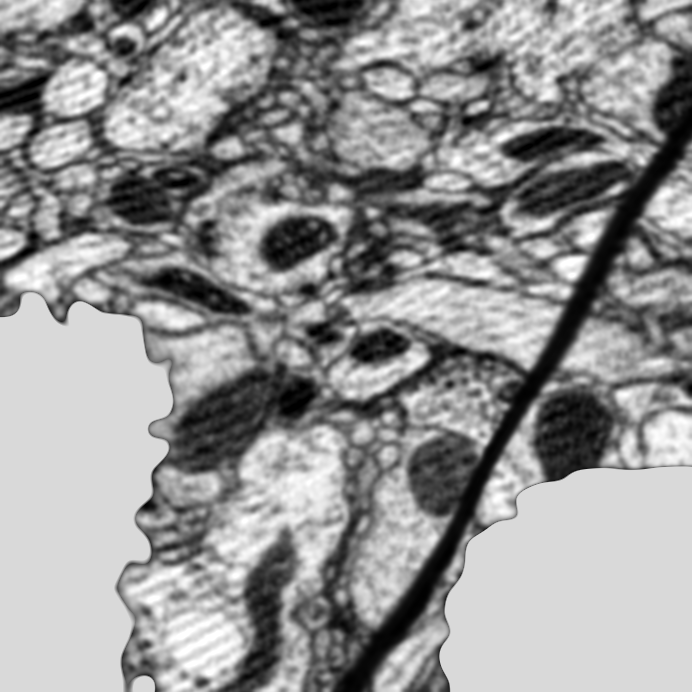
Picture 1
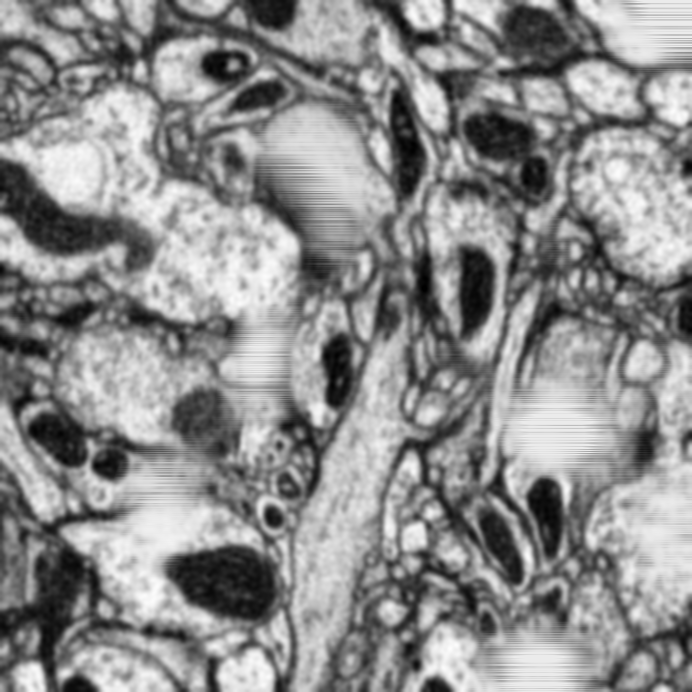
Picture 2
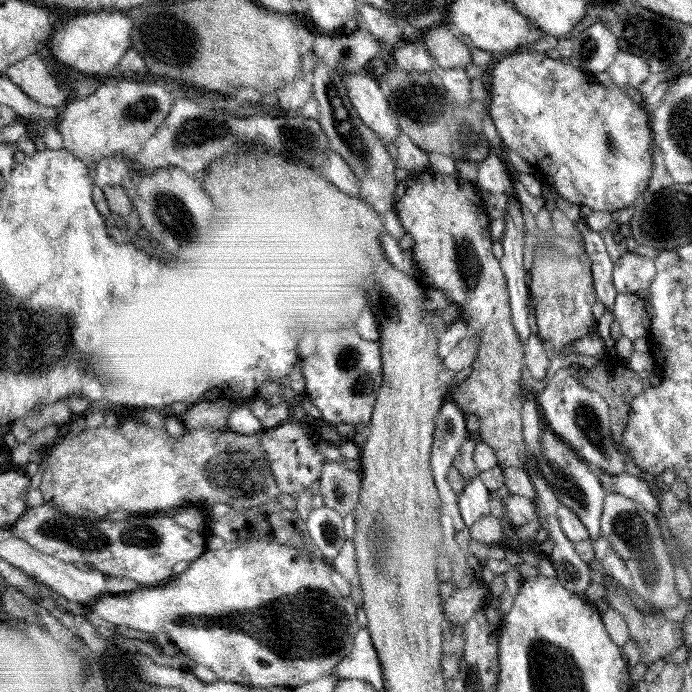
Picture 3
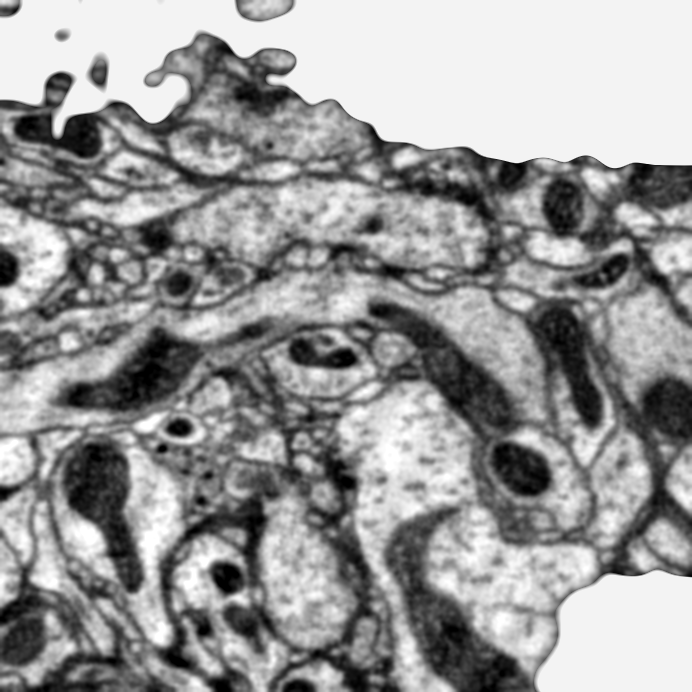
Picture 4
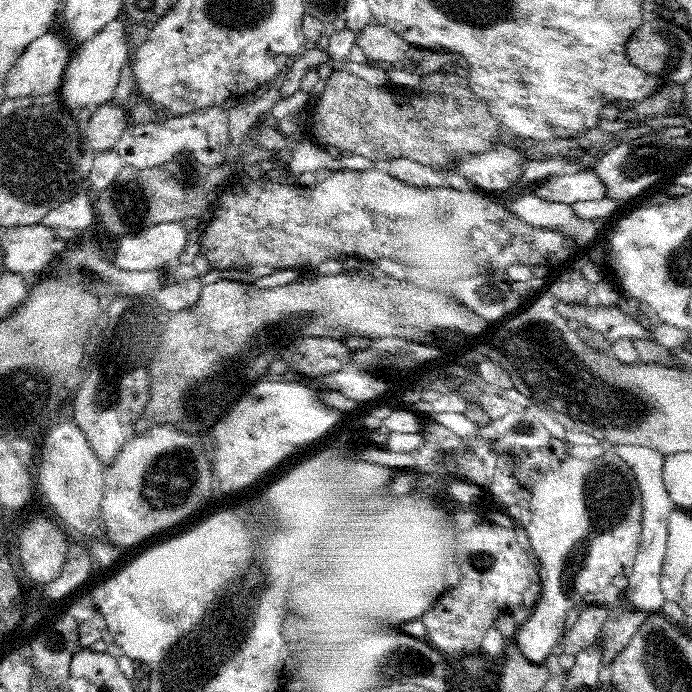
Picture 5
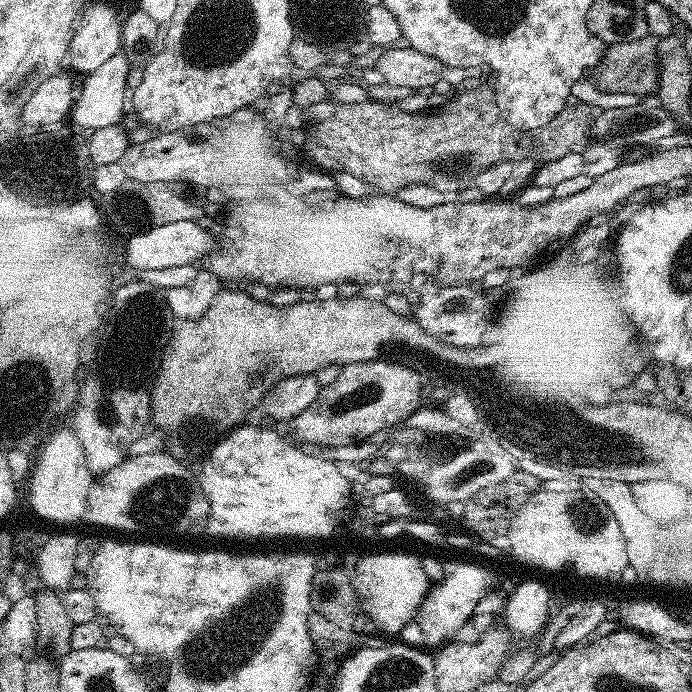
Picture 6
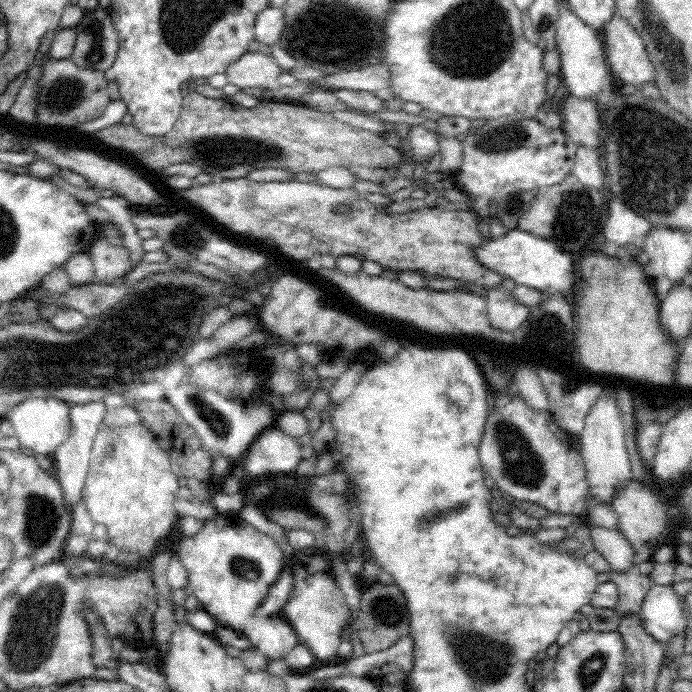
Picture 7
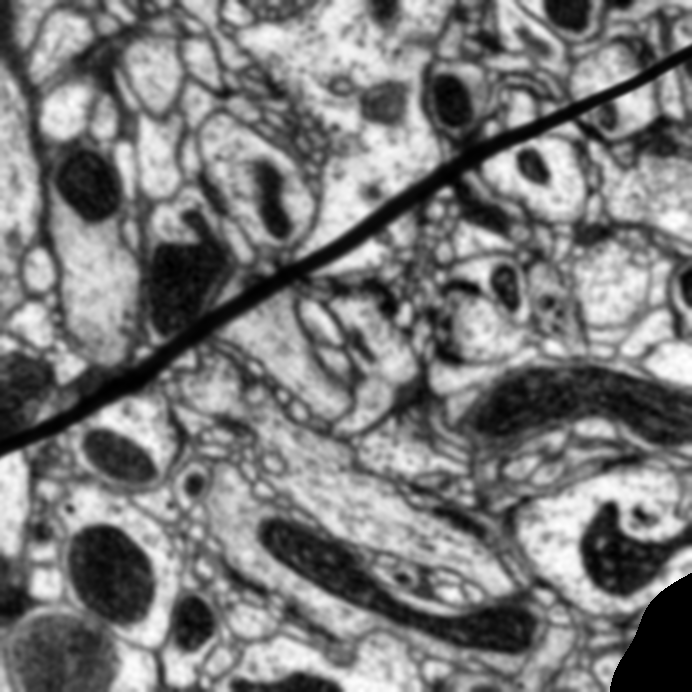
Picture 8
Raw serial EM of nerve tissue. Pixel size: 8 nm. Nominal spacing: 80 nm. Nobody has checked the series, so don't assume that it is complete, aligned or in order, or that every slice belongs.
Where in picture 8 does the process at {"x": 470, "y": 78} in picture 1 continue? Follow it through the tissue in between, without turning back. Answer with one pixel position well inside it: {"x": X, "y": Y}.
{"x": 247, "y": 622}

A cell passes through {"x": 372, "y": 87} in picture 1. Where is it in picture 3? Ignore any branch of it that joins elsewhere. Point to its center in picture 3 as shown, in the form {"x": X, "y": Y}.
{"x": 632, "y": 274}

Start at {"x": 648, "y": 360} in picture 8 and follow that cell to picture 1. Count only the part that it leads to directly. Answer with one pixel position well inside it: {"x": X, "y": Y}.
{"x": 671, "y": 445}

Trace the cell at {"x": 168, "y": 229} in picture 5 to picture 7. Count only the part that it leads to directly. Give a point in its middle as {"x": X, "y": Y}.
{"x": 532, "y": 262}

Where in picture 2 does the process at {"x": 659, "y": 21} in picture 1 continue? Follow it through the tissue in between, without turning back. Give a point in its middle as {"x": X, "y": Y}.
{"x": 642, "y": 672}

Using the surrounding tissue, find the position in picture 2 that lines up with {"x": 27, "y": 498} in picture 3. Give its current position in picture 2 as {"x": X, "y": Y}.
{"x": 38, "y": 385}

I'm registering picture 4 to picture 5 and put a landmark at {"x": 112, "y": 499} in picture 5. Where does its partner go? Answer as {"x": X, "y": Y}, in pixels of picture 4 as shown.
{"x": 584, "y": 490}

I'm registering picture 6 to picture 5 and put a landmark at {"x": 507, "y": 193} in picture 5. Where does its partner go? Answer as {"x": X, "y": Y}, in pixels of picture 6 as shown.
{"x": 504, "y": 194}

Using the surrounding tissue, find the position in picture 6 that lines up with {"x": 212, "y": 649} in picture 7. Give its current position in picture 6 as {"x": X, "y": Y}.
{"x": 503, "y": 612}

